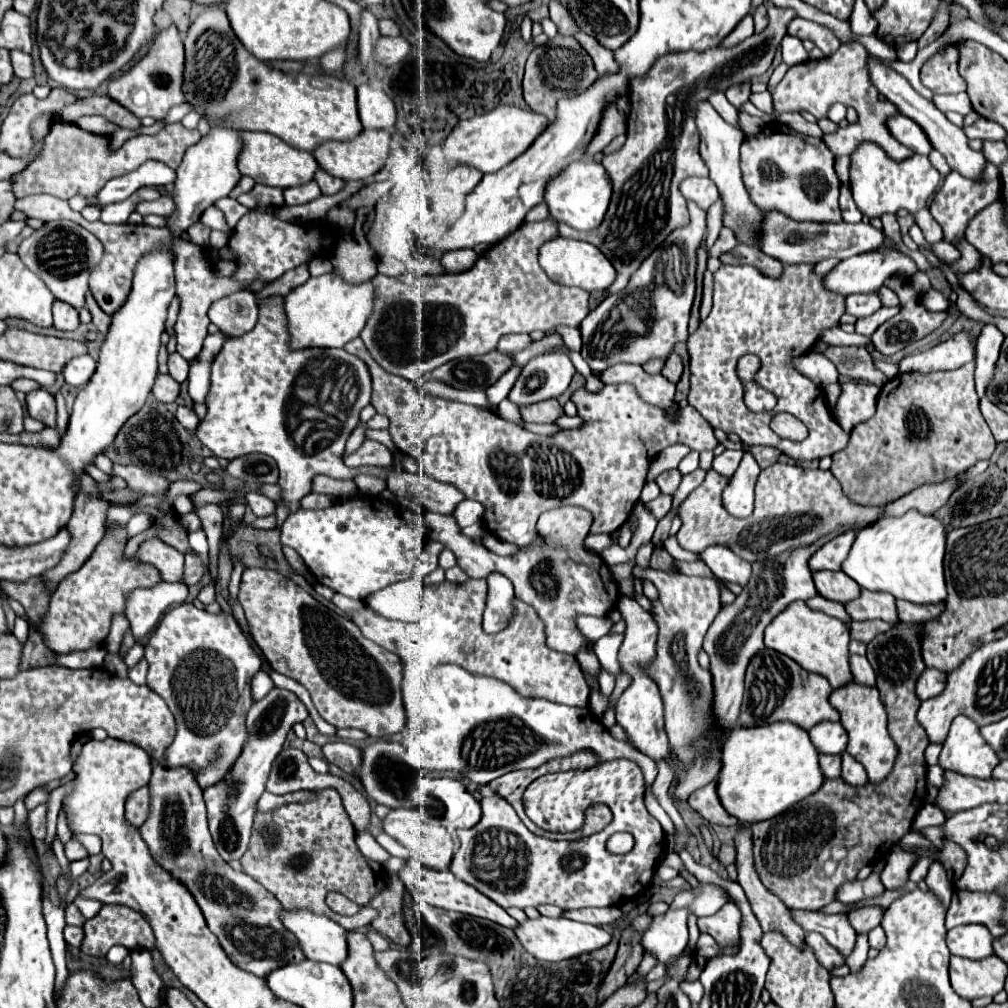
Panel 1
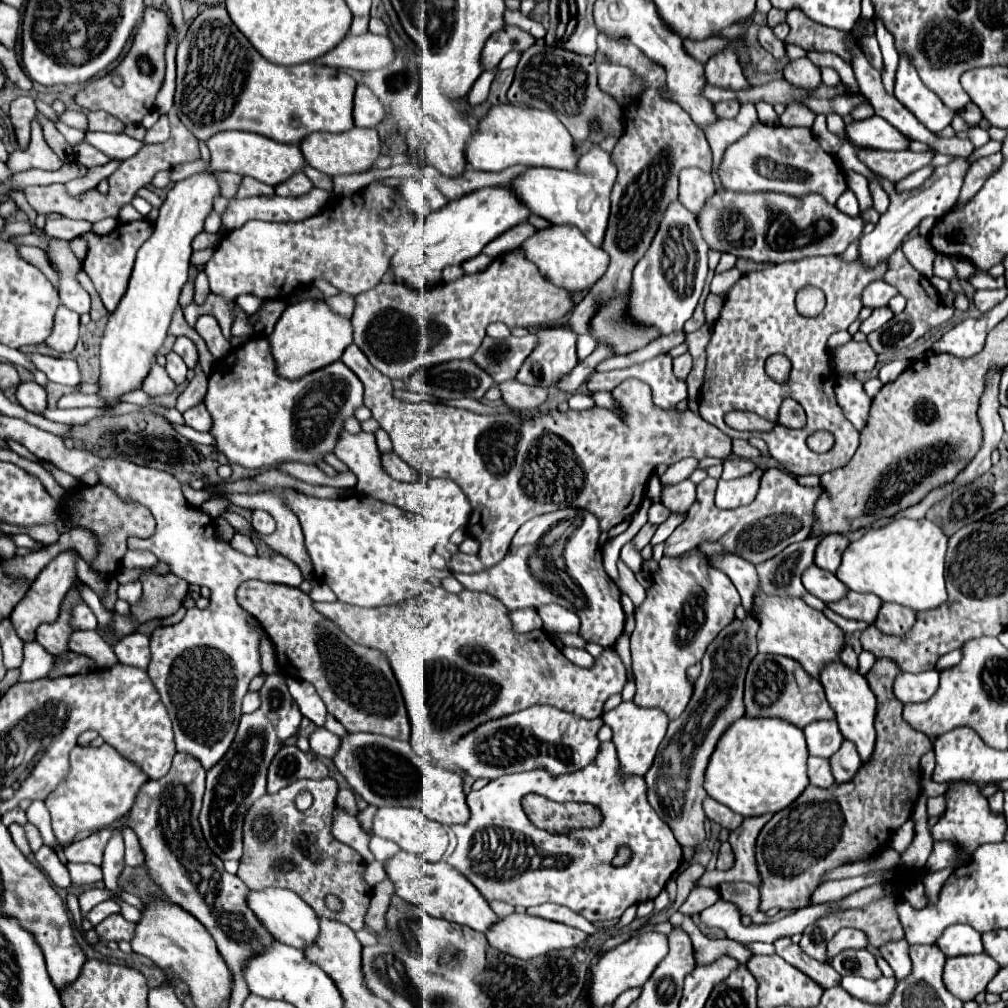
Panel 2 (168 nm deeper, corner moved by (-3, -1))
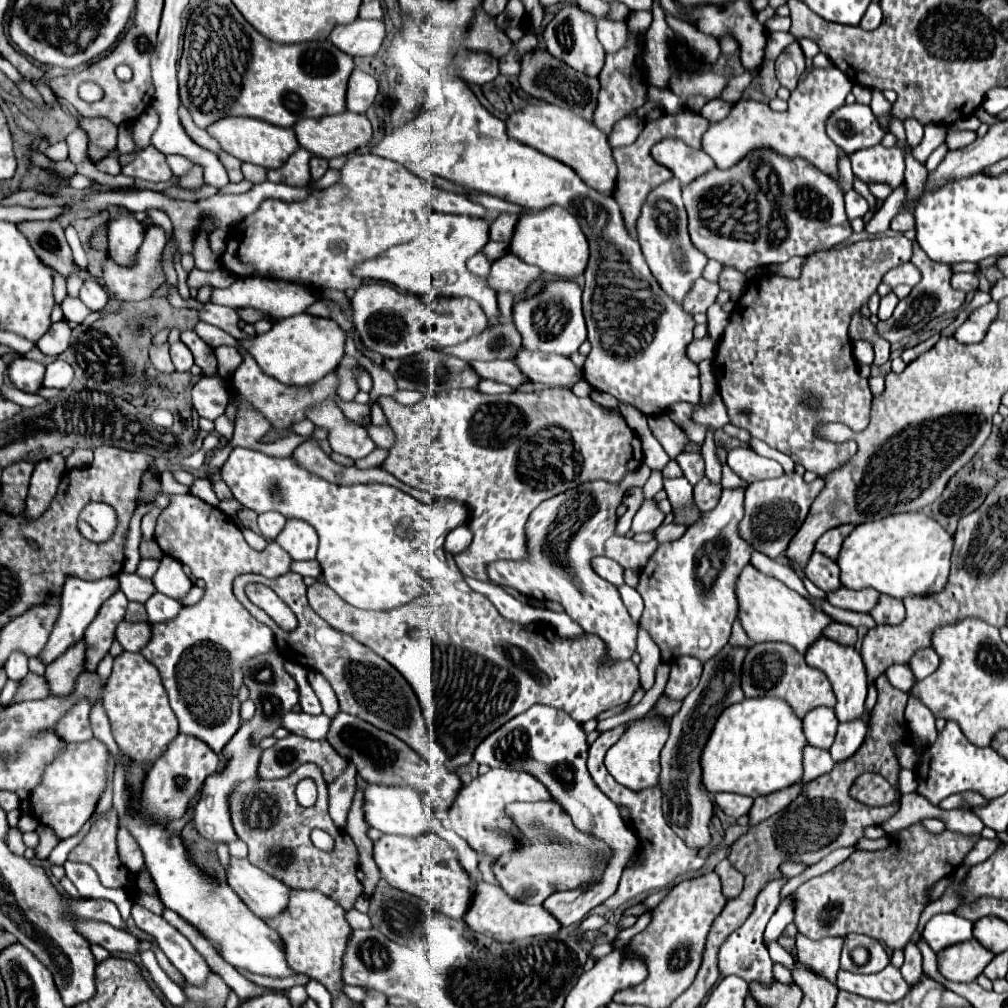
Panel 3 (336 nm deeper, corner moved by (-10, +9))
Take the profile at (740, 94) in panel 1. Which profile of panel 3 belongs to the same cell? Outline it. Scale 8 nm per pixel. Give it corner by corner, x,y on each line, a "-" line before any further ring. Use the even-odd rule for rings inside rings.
710,100
698,114
704,116
708,122
718,122
718,120
724,120
730,112
732,104
728,102
722,102
722,100

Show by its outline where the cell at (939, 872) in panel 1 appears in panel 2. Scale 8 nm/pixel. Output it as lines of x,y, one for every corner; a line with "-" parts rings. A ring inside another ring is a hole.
937,842
933,846
933,852
929,854
929,860
927,860
925,868
931,870
931,872
941,870
941,868
949,866
955,856
957,856
957,848
955,846
951,846
949,842

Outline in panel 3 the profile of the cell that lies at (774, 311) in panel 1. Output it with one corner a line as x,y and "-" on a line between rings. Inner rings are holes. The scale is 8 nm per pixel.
878,236
842,250
824,250
806,256
806,264
802,266
802,276
798,280
782,276
760,276
752,280
740,296
740,306
730,316
730,324
726,326
714,360
718,390
728,408
730,422
748,430
752,438
788,454
796,464
802,464
820,478
844,466
856,454
856,442
848,440
832,444
818,436
816,426
842,422
854,432
862,432
870,420
872,392
868,380
858,374
858,364
852,356
852,340
848,336
850,316
876,292
882,276
908,262
910,256
912,240
906,236

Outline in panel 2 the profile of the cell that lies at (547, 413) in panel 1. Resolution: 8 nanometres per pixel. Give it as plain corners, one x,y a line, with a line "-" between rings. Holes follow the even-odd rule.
507,380
499,384
499,388
505,404
513,410
533,412
547,402
547,390
539,386
525,386
525,384
519,384
517,380

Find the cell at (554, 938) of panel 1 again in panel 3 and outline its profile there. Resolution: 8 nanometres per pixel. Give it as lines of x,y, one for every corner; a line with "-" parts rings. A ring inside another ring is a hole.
477,878
474,888
472,888
472,902
470,908
464,916
464,922
468,924
470,930
490,936
498,942
514,942
514,940
522,940
522,938
532,938
538,934
554,934
560,930
558,920
554,916
550,916
550,912
544,910
544,906
530,906
530,904
522,904
516,902
512,898
508,898
502,888
484,882
482,878

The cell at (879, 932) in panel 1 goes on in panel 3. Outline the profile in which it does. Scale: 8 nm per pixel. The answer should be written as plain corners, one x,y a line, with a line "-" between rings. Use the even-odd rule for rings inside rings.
906,944
904,952
906,952
906,960
904,960
904,966
900,970
902,970
904,980
910,986
914,986
924,976
924,972
922,972
922,954
920,954
920,950
914,944

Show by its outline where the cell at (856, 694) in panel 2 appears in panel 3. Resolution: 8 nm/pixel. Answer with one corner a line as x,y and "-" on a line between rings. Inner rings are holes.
818,638
808,650
806,650
806,664
816,668
816,670
822,670
826,674
826,678
830,680
832,684
832,690
836,694
836,706
834,706
834,712
838,716
838,722
850,722
850,720
856,720
856,718
864,718
868,722
868,716
866,716
866,710
864,710
864,700
866,700
866,670
864,670
864,664
862,664
862,658
860,658
860,652
852,646
844,646
844,644
838,644
834,640
828,640
828,638

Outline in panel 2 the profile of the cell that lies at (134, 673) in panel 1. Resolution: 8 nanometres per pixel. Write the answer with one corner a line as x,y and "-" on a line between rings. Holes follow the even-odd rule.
133,632
127,638
123,638
117,646
115,646
115,656
119,658
119,662
147,670
151,654
149,654
149,638
145,634

